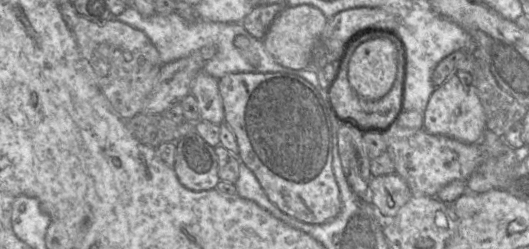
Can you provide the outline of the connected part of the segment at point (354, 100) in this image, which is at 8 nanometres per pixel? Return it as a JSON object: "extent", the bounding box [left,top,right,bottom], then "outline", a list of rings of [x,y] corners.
{"extent":[329,47,403,126],"outline":[[[352,47],[341,65],[339,78],[329,90],[329,102],[333,111],[342,117],[350,117],[365,126],[387,126],[401,107],[403,64],[398,58],[397,75],[391,90],[379,100],[367,100],[359,96],[348,79],[348,65],[355,47]]]}

